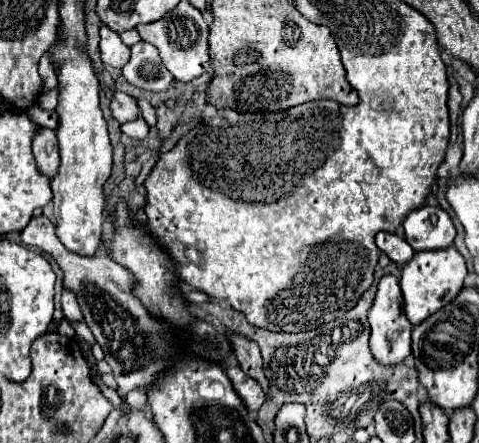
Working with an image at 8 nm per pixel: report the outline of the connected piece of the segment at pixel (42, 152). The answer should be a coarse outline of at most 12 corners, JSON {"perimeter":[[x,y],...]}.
{"perimeter":[[47,127],[33,135],[33,155],[41,173],[59,167],[57,135]]}

